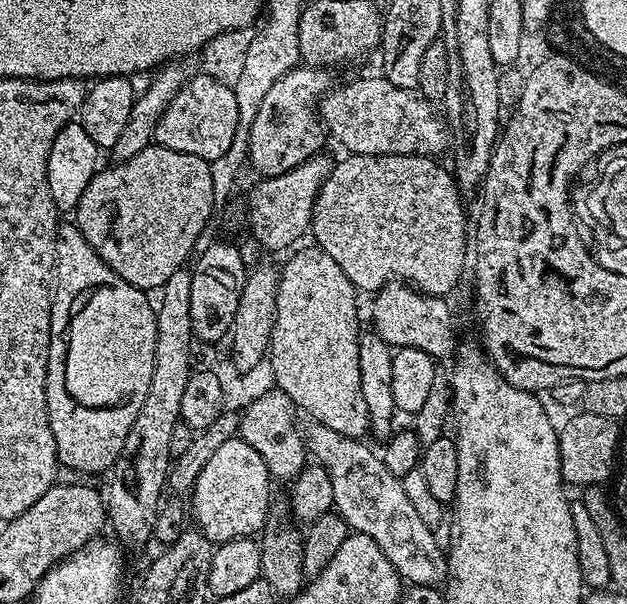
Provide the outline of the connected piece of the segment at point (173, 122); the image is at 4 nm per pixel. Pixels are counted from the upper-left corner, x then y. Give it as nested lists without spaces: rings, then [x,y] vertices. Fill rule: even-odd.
[[[199,72],[196,78],[194,75],[176,92],[163,109],[163,115],[155,125],[154,141],[173,152],[192,154],[211,163],[228,151],[237,122],[237,99],[232,87]]]

